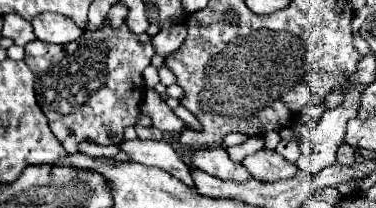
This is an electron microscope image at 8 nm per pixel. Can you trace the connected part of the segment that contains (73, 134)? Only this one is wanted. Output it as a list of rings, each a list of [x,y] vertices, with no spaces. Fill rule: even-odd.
[[[123,23],[121,27],[101,27],[101,29],[95,29],[95,31],[85,31],[85,33],[81,35],[81,39],[77,39],[77,41],[73,41],[73,43],[67,43],[67,45],[49,45],[49,43],[43,43],[43,41],[39,41],[39,39],[35,39],[35,41],[31,41],[31,43],[25,45],[25,59],[23,59],[23,61],[25,61],[27,67],[35,73],[37,103],[39,103],[41,111],[45,113],[53,135],[57,137],[57,141],[63,145],[65,151],[75,153],[77,147],[79,147],[83,141],[93,141],[93,143],[97,143],[97,145],[119,145],[119,143],[123,141],[123,131],[125,131],[125,127],[135,125],[135,121],[137,121],[137,117],[139,117],[139,105],[141,105],[143,95],[145,95],[145,91],[139,91],[139,89],[143,89],[143,75],[141,75],[141,73],[143,73],[143,69],[151,63],[153,53],[155,53],[155,49],[153,49],[153,45],[151,45],[151,37],[149,37],[147,33],[137,35],[137,33],[129,31],[127,23]]]

